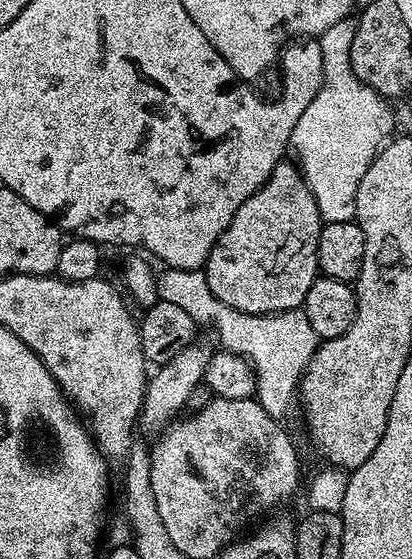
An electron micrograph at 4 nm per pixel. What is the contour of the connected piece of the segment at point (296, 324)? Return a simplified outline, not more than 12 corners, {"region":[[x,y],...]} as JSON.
{"region":[[164,268],[158,300],[251,362],[276,419],[321,344],[302,308],[237,311],[203,269]]}

